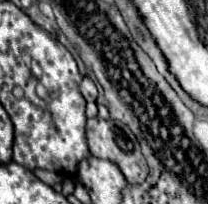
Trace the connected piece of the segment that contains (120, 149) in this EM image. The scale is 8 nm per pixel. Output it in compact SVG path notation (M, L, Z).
M99 117L87 119L87 143L91 155L113 161L125 175L127 183L135 185L145 181L149 169L135 135L127 129L127 125L123 137L123 127L119 127L115 121Z

